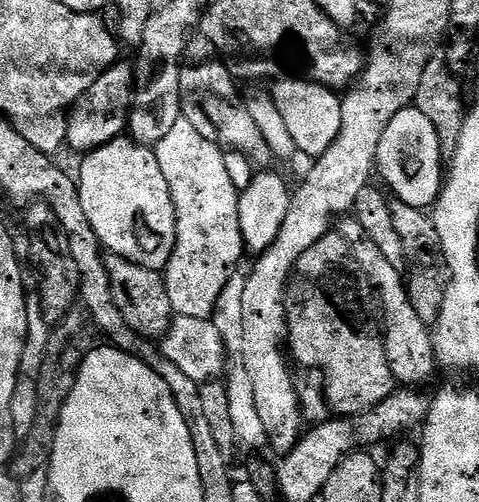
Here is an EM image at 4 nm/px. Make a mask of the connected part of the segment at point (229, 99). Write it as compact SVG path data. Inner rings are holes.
M197 34L190 39L189 44L185 47L184 63L187 65L181 70L181 115L207 142L217 145L222 150L230 152L242 152L249 160L257 166L269 166L274 163L275 157L273 151L267 146L263 134L259 134L259 126L251 119L251 110L247 110L245 105L245 96L240 92L238 81L229 72L229 67L225 61L217 55L215 46L205 36Z

